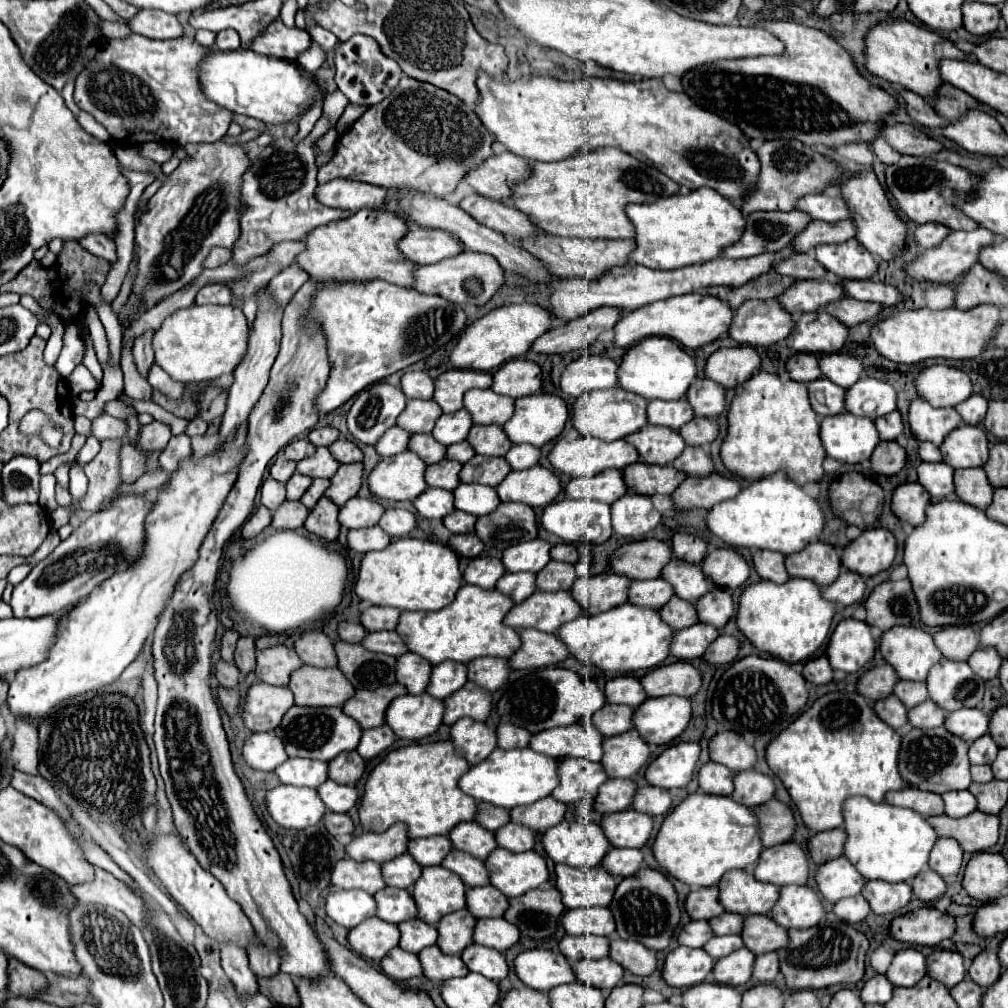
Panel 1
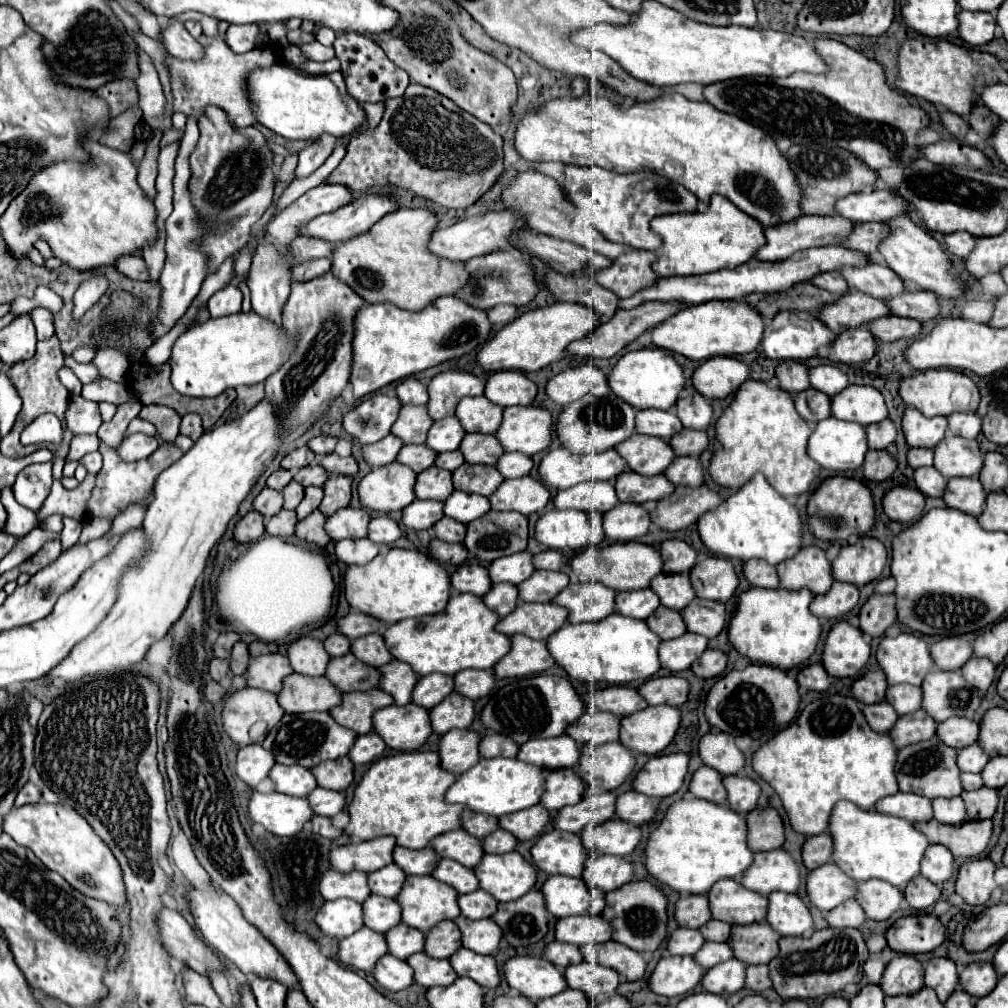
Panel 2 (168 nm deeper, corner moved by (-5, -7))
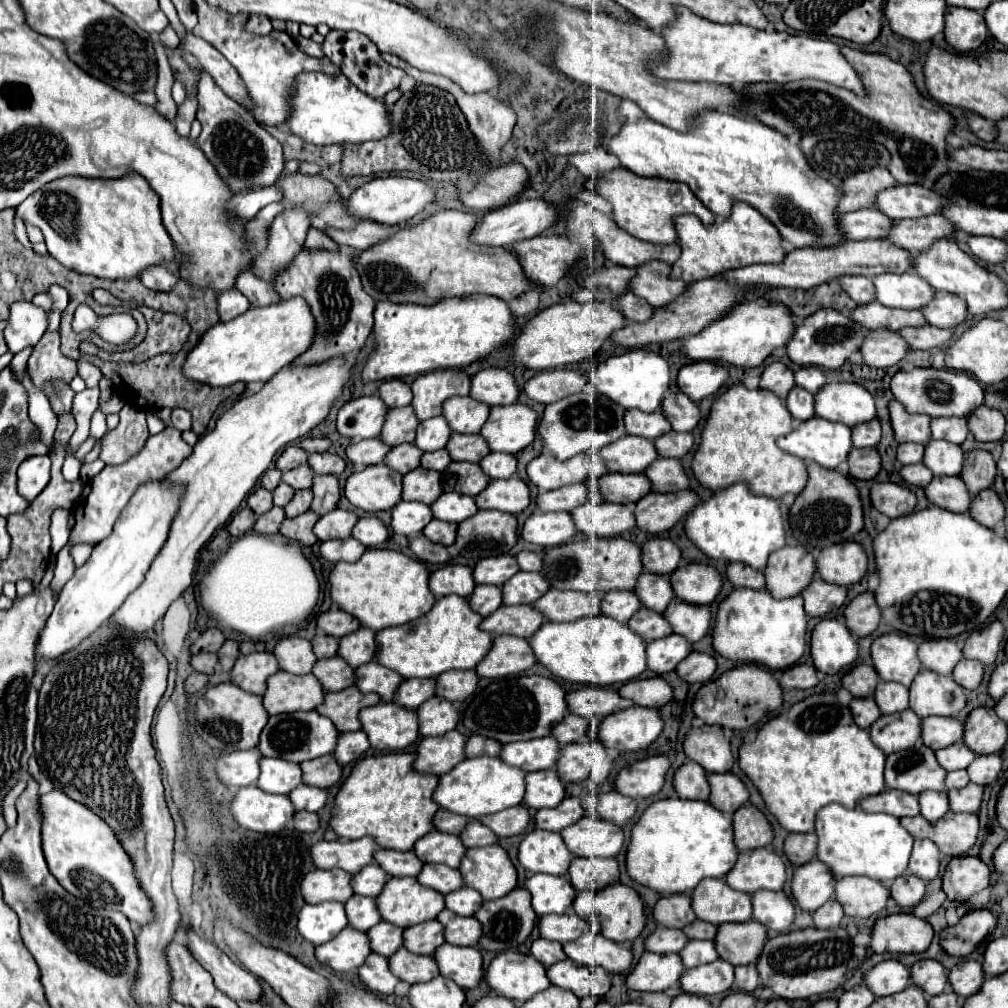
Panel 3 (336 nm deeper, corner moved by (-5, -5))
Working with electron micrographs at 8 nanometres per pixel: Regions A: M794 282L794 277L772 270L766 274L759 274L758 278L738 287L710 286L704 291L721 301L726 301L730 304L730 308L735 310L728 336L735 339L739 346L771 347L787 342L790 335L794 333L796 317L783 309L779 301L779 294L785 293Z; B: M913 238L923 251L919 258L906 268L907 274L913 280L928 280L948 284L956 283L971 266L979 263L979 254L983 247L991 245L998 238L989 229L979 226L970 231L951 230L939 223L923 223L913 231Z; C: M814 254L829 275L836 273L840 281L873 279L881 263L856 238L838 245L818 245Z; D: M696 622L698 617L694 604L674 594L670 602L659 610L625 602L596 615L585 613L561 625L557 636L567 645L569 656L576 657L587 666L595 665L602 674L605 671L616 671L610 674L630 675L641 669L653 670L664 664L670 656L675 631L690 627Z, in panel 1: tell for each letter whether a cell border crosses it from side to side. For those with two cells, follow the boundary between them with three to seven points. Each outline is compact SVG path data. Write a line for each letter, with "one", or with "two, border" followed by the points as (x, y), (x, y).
A: two, border (778, 298), (746, 300), (735, 310)
B: two, border (951, 230), (936, 245), (923, 250)
C: one
D: two, border (658, 610), (657, 612), (661, 619), (674, 632)

